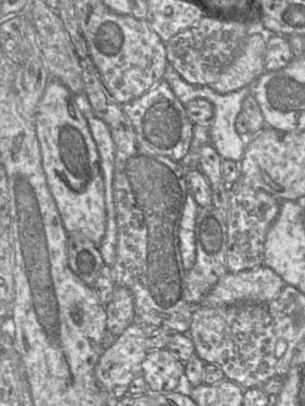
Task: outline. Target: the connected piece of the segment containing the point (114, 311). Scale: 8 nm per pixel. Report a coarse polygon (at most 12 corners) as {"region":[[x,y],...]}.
{"region":[[116,287],[104,308],[106,329],[116,338],[134,323],[134,299]]}

